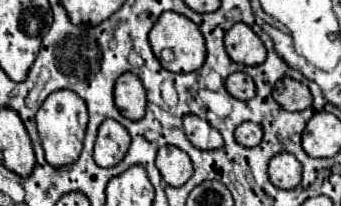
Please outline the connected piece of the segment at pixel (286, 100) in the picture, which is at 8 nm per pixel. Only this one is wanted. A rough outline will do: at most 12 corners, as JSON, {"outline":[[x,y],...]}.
{"outline":[[294,78],[274,86],[274,100],[298,112],[312,106],[310,88]]}

